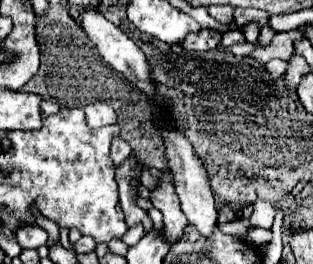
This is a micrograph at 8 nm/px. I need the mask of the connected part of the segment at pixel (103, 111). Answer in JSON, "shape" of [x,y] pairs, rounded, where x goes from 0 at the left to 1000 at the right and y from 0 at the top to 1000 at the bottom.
{"shape":[[[307,386],[307,394],[281,394],[268,409],[275,424],[275,470],[288,485],[326,485],[326,477],[351,477],[351,470],[371,470],[377,439],[371,424],[358,417],[351,394],[339,386]]]}

